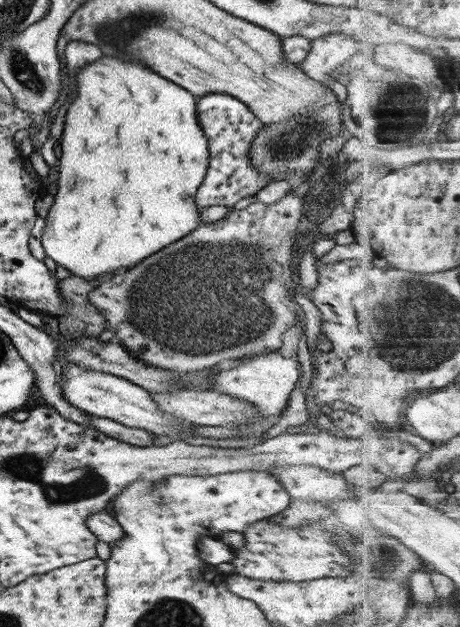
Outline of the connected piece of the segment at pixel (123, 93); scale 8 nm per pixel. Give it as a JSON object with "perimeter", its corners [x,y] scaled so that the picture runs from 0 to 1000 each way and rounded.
{"perimeter":[[[217,88],[213,96],[193,99],[174,107],[161,118],[165,131],[165,156],[143,175],[139,188],[139,207],[130,223],[130,252],[124,254],[117,279],[124,305],[115,313],[113,329],[104,332],[96,346],[96,362],[87,370],[89,391],[98,408],[111,411],[122,423],[130,423],[154,434],[152,440],[174,443],[209,443],[228,434],[250,435],[287,427],[296,419],[320,408],[343,402],[350,396],[374,389],[380,383],[398,380],[417,370],[439,352],[435,332],[424,327],[422,311],[430,295],[443,284],[452,265],[450,223],[430,199],[426,187],[426,164],[409,147],[400,147],[391,137],[374,134],[370,128],[357,128],[352,121],[339,121],[313,108],[300,96],[261,96],[243,89]]]}

